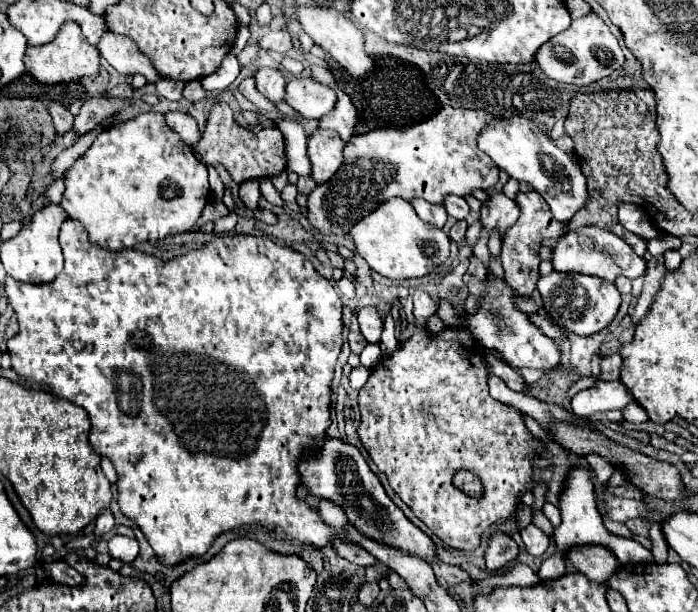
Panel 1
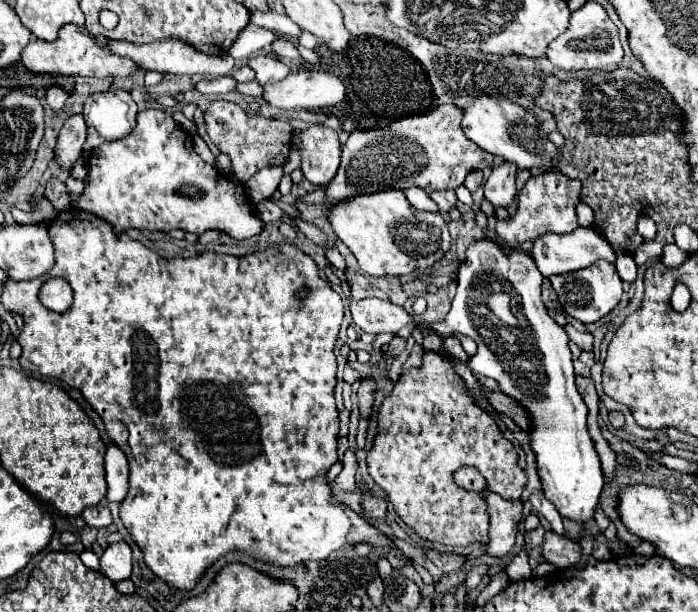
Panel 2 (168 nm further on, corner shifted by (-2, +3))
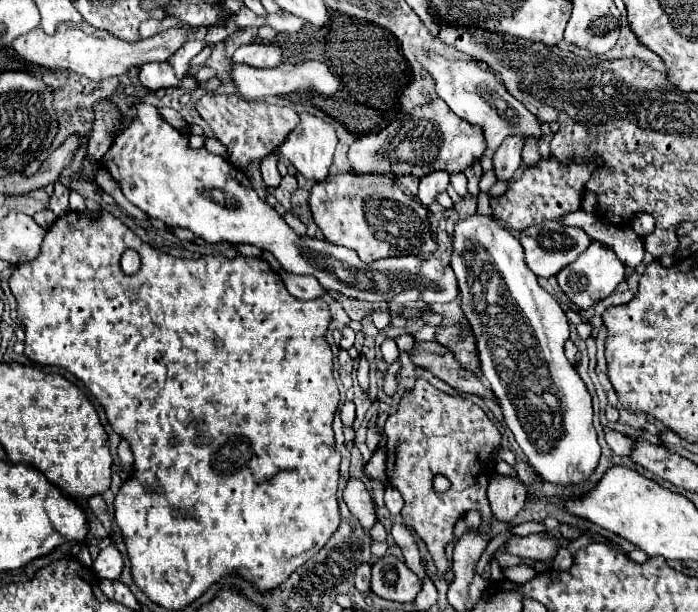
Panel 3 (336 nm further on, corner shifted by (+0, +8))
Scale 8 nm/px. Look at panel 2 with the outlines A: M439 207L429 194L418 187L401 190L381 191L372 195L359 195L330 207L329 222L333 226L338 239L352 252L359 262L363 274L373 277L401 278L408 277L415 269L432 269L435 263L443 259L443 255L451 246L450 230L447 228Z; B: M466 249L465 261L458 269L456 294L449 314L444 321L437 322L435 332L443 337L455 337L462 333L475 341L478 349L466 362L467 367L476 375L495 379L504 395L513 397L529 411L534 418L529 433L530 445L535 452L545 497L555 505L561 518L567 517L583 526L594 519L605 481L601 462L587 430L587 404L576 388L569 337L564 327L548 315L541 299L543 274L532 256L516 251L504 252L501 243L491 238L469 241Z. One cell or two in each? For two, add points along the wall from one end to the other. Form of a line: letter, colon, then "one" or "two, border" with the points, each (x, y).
A: two, border (404, 192), (404, 196), (418, 210), (439, 212)
B: one

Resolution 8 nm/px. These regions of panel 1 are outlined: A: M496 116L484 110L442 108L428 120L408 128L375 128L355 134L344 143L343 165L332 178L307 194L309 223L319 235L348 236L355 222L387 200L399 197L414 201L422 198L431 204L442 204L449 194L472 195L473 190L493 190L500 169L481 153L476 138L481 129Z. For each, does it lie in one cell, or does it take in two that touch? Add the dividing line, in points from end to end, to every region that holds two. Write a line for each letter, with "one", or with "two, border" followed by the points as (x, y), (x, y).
A: one

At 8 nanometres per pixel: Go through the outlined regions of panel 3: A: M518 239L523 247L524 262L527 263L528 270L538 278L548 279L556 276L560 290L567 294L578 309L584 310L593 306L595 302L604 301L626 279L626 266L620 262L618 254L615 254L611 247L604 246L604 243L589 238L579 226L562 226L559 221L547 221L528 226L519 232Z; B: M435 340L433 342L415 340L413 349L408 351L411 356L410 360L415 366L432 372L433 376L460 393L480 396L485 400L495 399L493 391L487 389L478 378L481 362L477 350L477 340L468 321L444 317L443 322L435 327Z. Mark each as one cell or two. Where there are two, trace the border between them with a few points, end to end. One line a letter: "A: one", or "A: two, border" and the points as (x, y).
A: two, border (592, 240), (571, 263), (563, 267), (555, 275)
B: two, border (435, 341), (468, 372), (477, 375)

